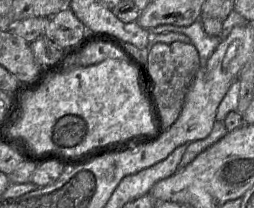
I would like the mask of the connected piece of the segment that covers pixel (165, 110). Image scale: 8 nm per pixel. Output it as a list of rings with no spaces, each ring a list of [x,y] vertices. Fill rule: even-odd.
[[[155,43],[148,48],[144,62],[152,79],[152,92],[159,112],[161,127],[167,130],[179,117],[186,93],[200,69],[200,57],[191,43]]]

